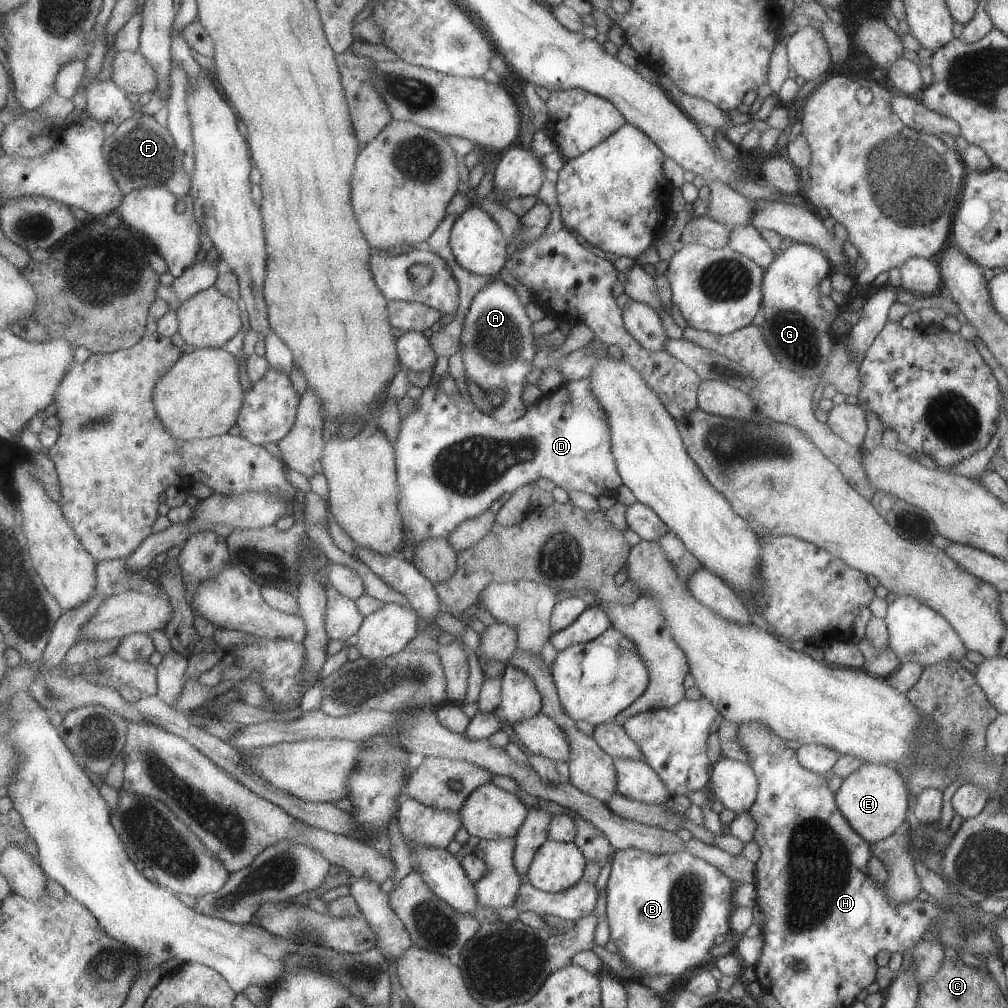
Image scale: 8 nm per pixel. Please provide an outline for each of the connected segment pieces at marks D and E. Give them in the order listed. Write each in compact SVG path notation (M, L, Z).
M588 378L567 382L557 392L542 396L539 402L528 410L526 416L521 420L510 422L510 424L502 424L502 422L498 422L493 416L484 414L476 406L474 400L464 398L462 394L450 396L450 394L446 394L440 388L434 388L434 386L426 387L422 397L417 400L417 409L412 414L408 414L402 418L401 432L395 448L397 449L398 474L400 474L398 476L400 478L400 492L402 492L402 500L400 500L402 520L404 520L408 540L414 536L415 551L418 550L416 547L420 547L423 543L426 543L426 540L430 540L430 538L450 539L450 534L454 534L466 520L476 518L476 516L482 516L484 512L488 512L494 506L494 502L502 498L504 494L508 494L508 492L514 494L522 486L526 486L526 484L532 484L532 482L537 483L540 478L552 480L558 487L564 488L569 494L572 494L572 492L585 492L591 494L593 497L602 495L613 496L616 494L618 488L624 485L621 474L618 473L617 461L614 460L613 437L612 432L610 432L609 417L606 416L606 410L602 408L602 404L598 404L598 398L594 396L593 389L590 388L590 380Z
M864 763L844 779L835 795L835 800L848 824L868 842L868 845L872 846L880 840L889 838L904 825L911 809L912 797L904 778L896 772L896 769L886 764Z

